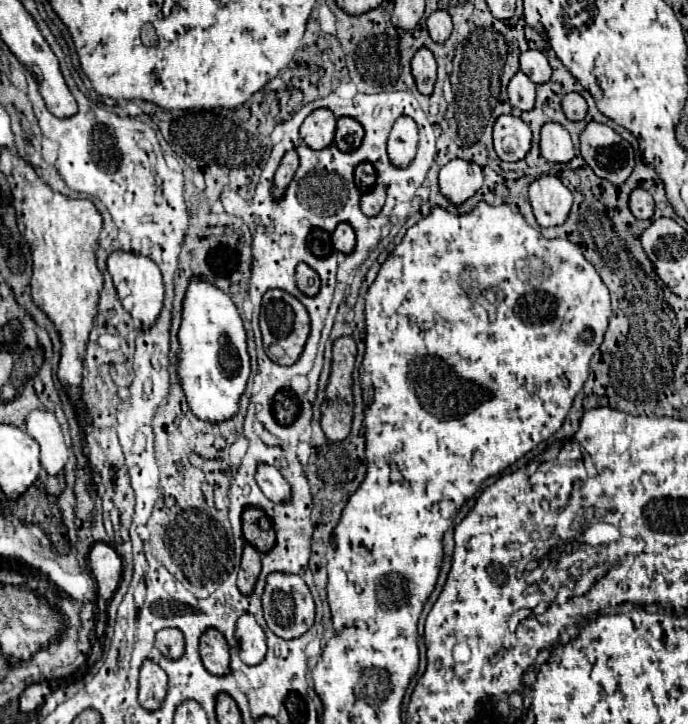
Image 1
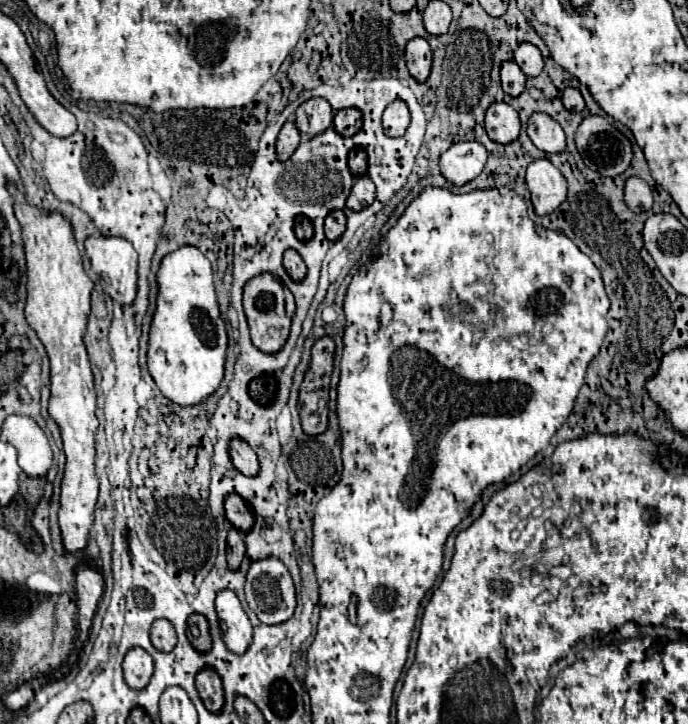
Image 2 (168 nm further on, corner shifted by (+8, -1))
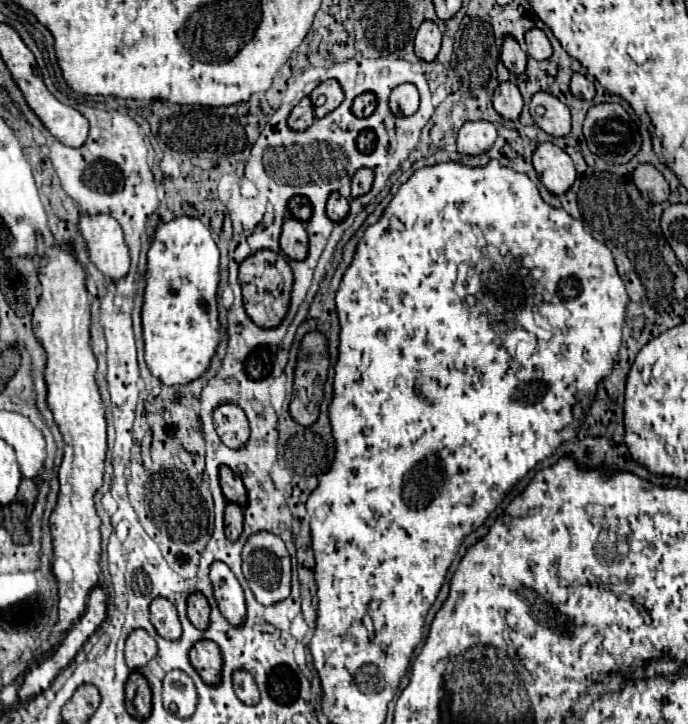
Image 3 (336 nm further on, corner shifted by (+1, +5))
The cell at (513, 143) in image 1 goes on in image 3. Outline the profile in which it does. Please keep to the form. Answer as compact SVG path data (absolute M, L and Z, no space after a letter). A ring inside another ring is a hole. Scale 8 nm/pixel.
M504 82L494 92L494 110L504 120L516 120L522 112L522 96L512 82Z

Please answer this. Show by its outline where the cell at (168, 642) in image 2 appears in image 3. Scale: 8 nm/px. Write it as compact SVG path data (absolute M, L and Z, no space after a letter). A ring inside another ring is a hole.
M156 598L150 604L150 622L154 624L156 632L166 640L178 640L182 636L178 612L174 610L174 604L166 598Z

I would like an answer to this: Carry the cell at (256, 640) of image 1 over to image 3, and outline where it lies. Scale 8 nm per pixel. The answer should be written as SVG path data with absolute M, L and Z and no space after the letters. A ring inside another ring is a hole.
M214 562L210 566L210 582L214 586L214 598L222 616L232 626L242 626L242 622L246 622L246 602L234 572L226 564Z

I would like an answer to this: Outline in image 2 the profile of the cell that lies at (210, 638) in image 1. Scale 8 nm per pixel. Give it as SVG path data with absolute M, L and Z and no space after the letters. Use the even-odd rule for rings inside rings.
M191 614L187 618L187 638L189 642L199 650L205 652L211 648L211 636L209 636L209 624L207 618L201 614Z

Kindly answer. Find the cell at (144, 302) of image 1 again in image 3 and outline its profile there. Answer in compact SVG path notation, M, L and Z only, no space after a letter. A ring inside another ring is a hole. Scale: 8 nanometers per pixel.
M98 214L98 216L84 216L80 220L80 232L88 244L88 254L90 260L98 266L98 270L112 278L112 280L120 280L130 272L130 250L124 242L124 234L122 228L118 226L118 222L108 216L108 214Z

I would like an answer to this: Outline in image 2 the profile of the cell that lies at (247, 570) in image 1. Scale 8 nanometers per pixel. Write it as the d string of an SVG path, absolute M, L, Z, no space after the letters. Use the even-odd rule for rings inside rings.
M229 528L229 534L227 534L227 562L229 562L229 568L239 568L239 564L243 560L243 552L245 552L243 532L239 532L237 528Z

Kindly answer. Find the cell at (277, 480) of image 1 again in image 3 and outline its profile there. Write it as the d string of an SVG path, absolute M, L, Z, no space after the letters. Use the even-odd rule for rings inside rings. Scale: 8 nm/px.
M222 404L220 408L216 408L214 424L216 424L218 436L222 438L222 442L228 448L238 450L238 448L246 446L246 442L250 438L250 426L248 426L246 414L238 406Z

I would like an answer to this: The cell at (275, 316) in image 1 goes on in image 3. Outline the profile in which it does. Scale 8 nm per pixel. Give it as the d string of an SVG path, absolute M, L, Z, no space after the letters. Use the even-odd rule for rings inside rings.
M260 250L254 256L246 258L240 264L240 284L242 284L242 294L244 294L244 308L250 320L262 328L280 326L288 314L290 290L294 284L294 276L286 262L286 256L278 252L270 252L270 250Z

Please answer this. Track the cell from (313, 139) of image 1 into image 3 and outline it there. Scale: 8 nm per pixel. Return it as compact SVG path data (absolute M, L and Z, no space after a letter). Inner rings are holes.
M326 80L314 88L310 100L314 104L314 116L324 118L326 114L340 106L340 102L344 100L344 92L336 80Z

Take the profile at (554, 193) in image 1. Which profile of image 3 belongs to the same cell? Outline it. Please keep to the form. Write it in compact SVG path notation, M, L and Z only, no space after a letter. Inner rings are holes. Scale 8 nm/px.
M544 142L534 150L534 170L550 194L562 196L574 184L576 170L572 158L558 146Z

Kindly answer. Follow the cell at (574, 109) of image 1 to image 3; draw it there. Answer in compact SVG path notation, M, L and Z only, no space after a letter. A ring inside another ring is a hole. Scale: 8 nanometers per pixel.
M574 74L574 76L572 76L570 92L572 92L576 98L582 98L582 100L592 100L594 94L596 94L594 84L592 84L584 74Z

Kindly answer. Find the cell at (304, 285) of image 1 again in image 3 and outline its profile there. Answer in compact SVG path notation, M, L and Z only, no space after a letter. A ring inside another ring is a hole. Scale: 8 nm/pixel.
M290 218L282 226L282 236L280 236L280 248L282 252L292 258L292 260L304 260L308 254L308 236L302 226L302 222Z

